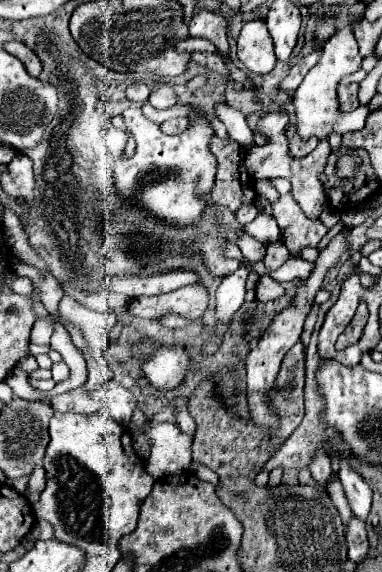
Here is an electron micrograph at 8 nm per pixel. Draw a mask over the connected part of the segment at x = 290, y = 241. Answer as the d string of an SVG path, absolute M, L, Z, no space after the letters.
M290 194L280 196L274 208L274 218L282 230L286 248L298 256L298 250L304 246L318 246L318 242L328 234L328 228L320 220L310 220L300 212L300 206L292 200Z

